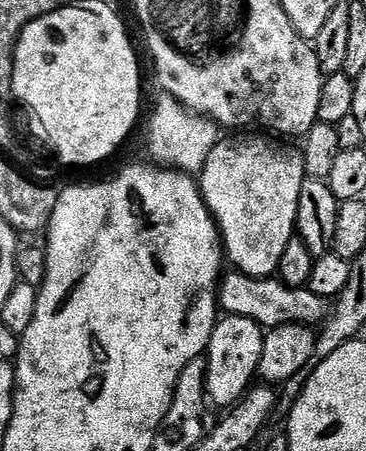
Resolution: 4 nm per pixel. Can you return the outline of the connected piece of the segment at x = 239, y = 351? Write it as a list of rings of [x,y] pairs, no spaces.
[[[239,314],[219,317],[214,323],[206,359],[206,397],[221,408],[229,408],[242,401],[255,381],[260,356],[264,348],[263,327]]]

